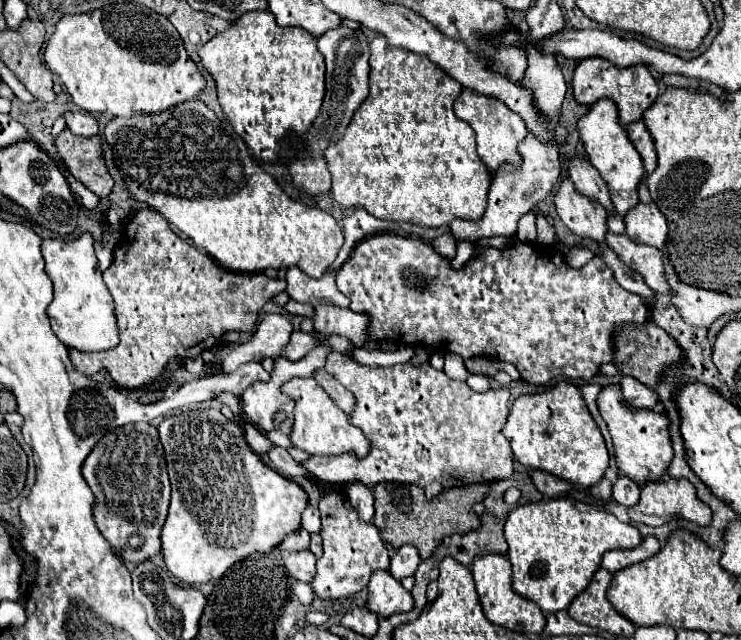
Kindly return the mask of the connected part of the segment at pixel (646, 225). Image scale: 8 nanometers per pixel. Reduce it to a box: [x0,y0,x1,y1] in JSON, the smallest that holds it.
[625,204,667,250]

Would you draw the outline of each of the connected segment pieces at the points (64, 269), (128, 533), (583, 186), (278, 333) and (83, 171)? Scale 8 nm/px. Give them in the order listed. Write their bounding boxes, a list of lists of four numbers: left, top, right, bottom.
[[41,232,119,352],[83,424,169,564],[565,156,613,214],[223,314,293,372],[55,130,113,198]]

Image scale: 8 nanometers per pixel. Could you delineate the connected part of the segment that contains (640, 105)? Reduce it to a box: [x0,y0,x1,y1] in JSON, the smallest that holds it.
[573,58,659,126]

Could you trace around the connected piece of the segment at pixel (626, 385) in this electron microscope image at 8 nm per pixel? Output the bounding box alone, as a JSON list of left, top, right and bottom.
[621,378,659,408]

